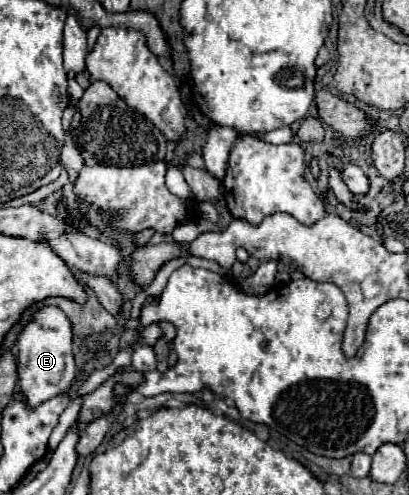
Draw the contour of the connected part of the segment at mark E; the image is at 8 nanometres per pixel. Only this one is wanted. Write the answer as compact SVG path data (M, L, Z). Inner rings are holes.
M43 306L33 312L31 320L25 324L17 340L19 346L19 386L27 398L27 404L35 406L51 396L57 396L71 386L75 378L75 358L73 358L73 332L71 322L65 312L57 306Z

